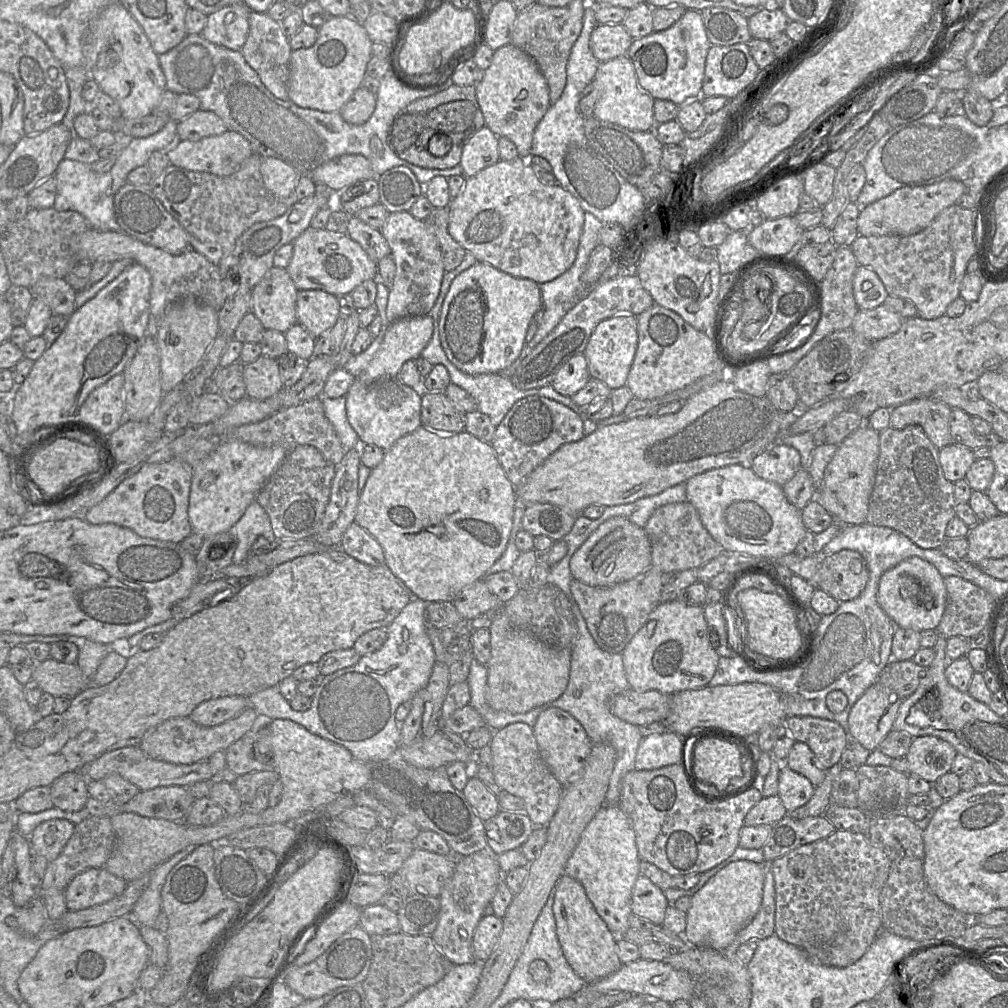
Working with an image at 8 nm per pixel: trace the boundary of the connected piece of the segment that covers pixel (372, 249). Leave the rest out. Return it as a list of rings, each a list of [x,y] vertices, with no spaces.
[[[351,215],[349,218],[347,234],[358,242],[367,255],[377,264],[383,257],[391,254],[391,248],[381,231],[372,228],[355,215]]]

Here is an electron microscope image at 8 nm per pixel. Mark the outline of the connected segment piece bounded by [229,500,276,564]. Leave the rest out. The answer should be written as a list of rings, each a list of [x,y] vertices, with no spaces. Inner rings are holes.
[[[256,500],[247,507],[243,516],[230,528],[229,532],[237,543],[231,564],[241,564],[246,561],[258,537],[262,536],[270,542],[276,540],[270,518]]]

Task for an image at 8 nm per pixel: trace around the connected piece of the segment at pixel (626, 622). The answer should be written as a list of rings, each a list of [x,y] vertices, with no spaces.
[[[650,566],[635,578],[608,587],[593,587],[576,579],[570,583],[587,629],[598,647],[608,653],[621,653],[635,633],[646,622],[652,610],[660,604],[663,572]]]

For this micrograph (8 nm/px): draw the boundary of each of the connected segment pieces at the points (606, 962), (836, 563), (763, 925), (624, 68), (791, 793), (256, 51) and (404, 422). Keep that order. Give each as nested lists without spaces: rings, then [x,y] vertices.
[[[563,874],[554,887],[553,913],[556,933],[563,954],[576,974],[586,983],[596,982],[616,972],[622,966],[617,954],[617,937],[596,912],[583,885]]]
[[[843,549],[820,557],[816,588],[823,590],[838,602],[858,597],[866,587],[868,579],[867,562],[856,551]]]
[[[764,861],[761,865],[764,887],[760,909],[751,922],[736,935],[732,944],[722,950],[727,956],[735,956],[738,947],[750,940],[764,940],[775,933],[776,898],[772,862]]]
[[[627,54],[600,62],[593,80],[599,83],[599,99],[593,113],[595,118],[617,124],[631,131],[654,129],[656,125],[654,98],[638,84],[633,63]]]
[[[783,763],[778,776],[778,796],[787,813],[806,805],[815,788],[806,777]]]
[[[249,12],[249,33],[241,49],[242,55],[265,87],[284,101],[289,100],[288,80],[292,51],[289,38],[283,33],[280,22],[273,20],[267,13]]]
[[[398,376],[375,381],[355,379],[346,396],[347,418],[362,444],[375,444],[388,450],[399,438],[421,425],[422,389],[413,389]]]

